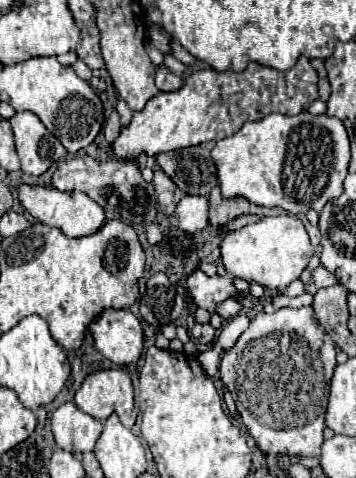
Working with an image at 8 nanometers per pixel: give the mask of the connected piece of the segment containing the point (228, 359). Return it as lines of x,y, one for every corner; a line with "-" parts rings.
312,306
304,308
280,308
274,314
256,314
248,328
238,338
236,346
222,356
220,376
234,396
236,410
248,434
254,438
256,446
264,454
286,454
286,456
320,456
322,432
324,432
324,412
328,404
330,378
336,366
334,340
326,334
324,326
316,320

